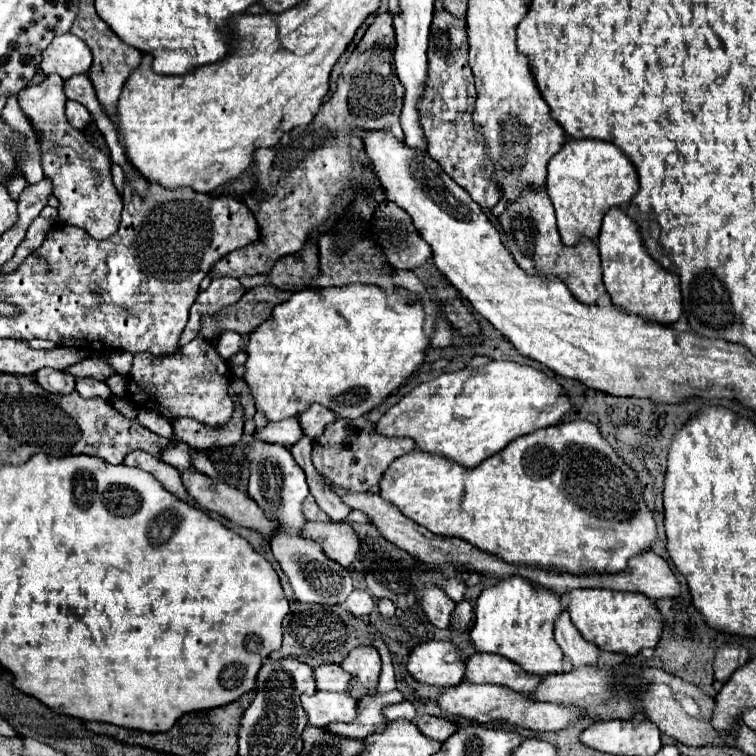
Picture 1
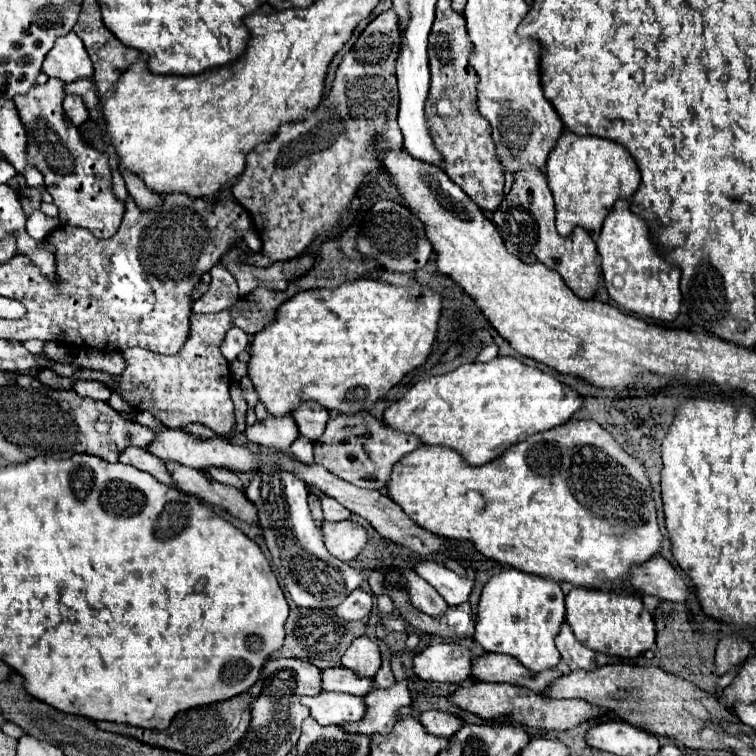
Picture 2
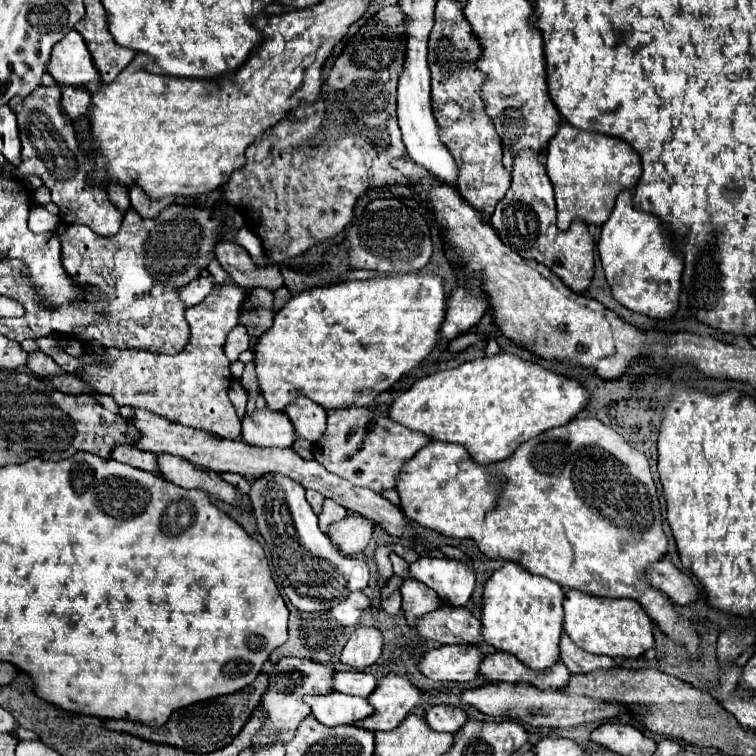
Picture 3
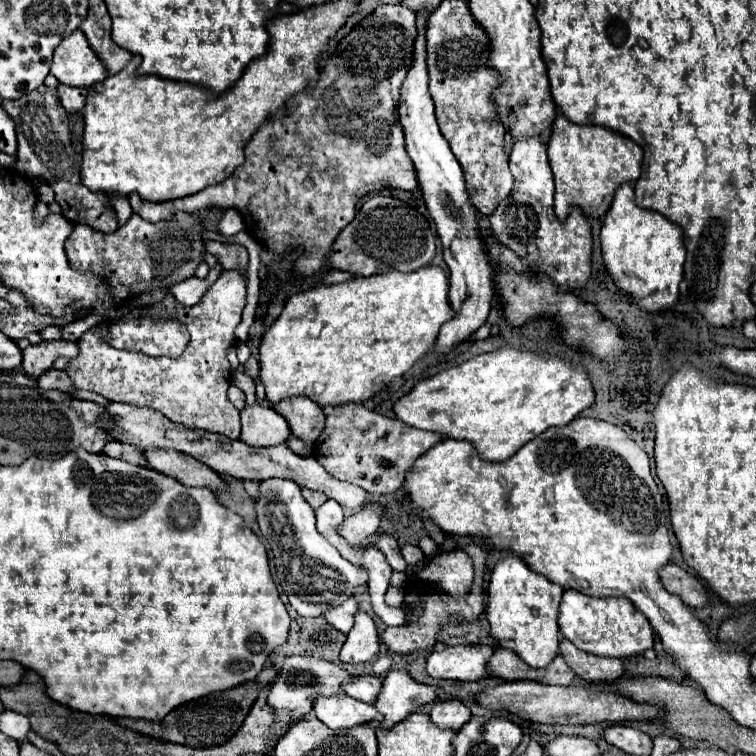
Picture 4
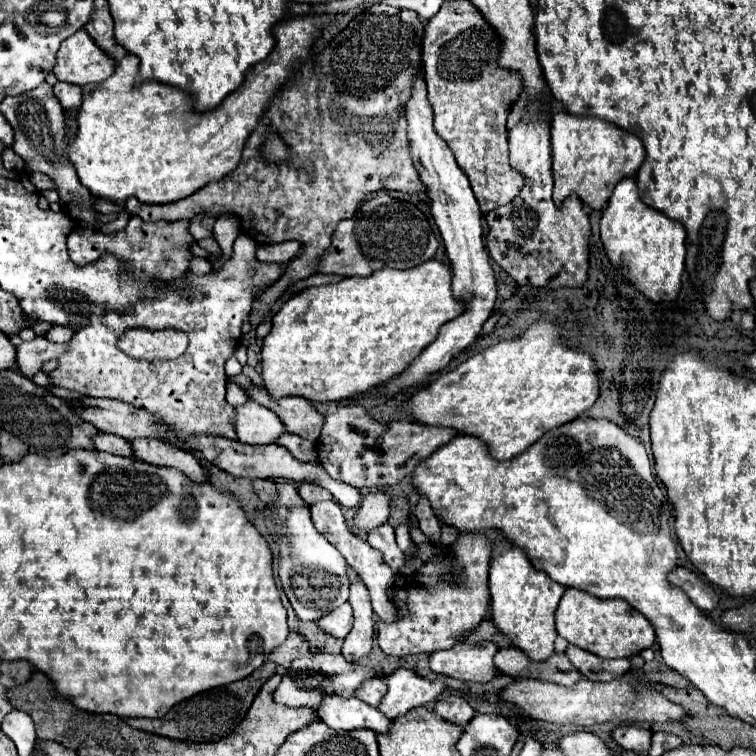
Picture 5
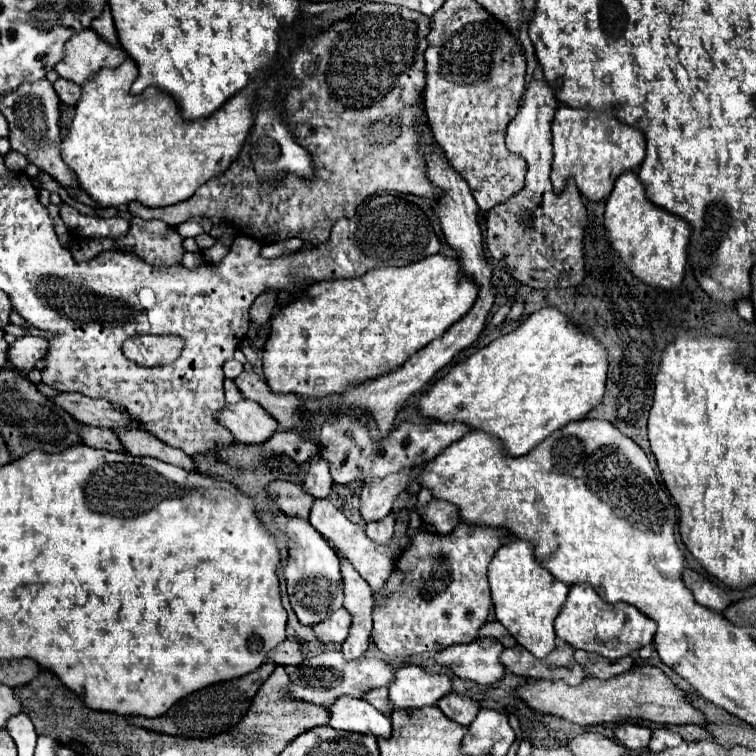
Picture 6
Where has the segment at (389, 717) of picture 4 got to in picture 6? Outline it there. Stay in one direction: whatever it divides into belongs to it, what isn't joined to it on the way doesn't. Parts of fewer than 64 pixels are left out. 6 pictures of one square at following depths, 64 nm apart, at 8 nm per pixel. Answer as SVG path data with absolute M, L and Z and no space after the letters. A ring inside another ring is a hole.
M404 666L396 670L388 698L392 700L392 710L408 710L434 706L448 692L450 678L446 674L430 674L420 666Z

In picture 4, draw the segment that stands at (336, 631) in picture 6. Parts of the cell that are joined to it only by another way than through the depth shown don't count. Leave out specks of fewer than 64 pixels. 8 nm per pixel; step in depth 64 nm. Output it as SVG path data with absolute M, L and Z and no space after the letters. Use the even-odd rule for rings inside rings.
M350 596L344 604L328 610L324 614L324 618L328 620L328 624L332 624L334 628L338 628L340 632L350 632L352 624L354 624L354 614L358 612L358 600L354 596Z

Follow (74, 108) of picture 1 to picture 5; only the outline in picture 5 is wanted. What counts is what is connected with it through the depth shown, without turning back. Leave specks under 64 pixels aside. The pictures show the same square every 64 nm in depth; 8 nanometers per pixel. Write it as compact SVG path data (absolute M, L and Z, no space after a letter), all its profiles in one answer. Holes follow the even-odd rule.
M58 82L54 86L54 94L66 110L80 106L80 100L82 100L82 88L80 86L74 86L74 84L68 84L68 82Z

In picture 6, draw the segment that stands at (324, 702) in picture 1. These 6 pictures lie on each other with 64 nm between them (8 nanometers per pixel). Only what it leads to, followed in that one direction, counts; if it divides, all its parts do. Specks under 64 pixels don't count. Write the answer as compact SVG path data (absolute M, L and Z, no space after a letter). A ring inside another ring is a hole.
M340 696L332 702L328 726L346 732L360 732L360 734L374 734L380 738L388 738L392 734L390 718L378 712L372 704L362 698L348 698Z

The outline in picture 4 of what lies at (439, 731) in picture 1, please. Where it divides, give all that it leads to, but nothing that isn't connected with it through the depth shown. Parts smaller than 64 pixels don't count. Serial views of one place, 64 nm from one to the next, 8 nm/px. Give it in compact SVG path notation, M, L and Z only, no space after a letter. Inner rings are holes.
M458 700L436 702L430 712L430 720L438 728L454 728L454 730L460 730L470 720L470 716L472 716L470 710Z

